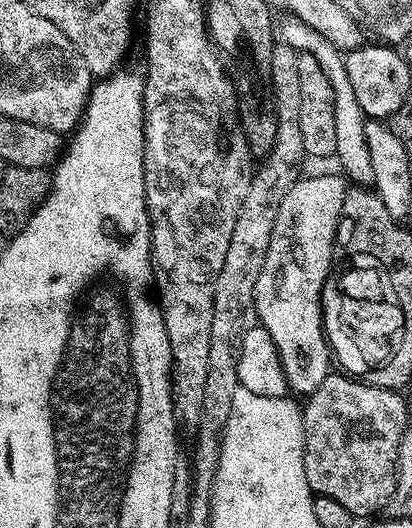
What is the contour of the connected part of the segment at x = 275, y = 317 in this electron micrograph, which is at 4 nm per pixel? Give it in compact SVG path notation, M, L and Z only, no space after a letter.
M304 175L285 194L273 222L265 266L257 274L255 314L273 338L279 361L292 393L309 394L332 371L333 353L323 330L323 283L331 275L335 231L348 190L342 175Z

